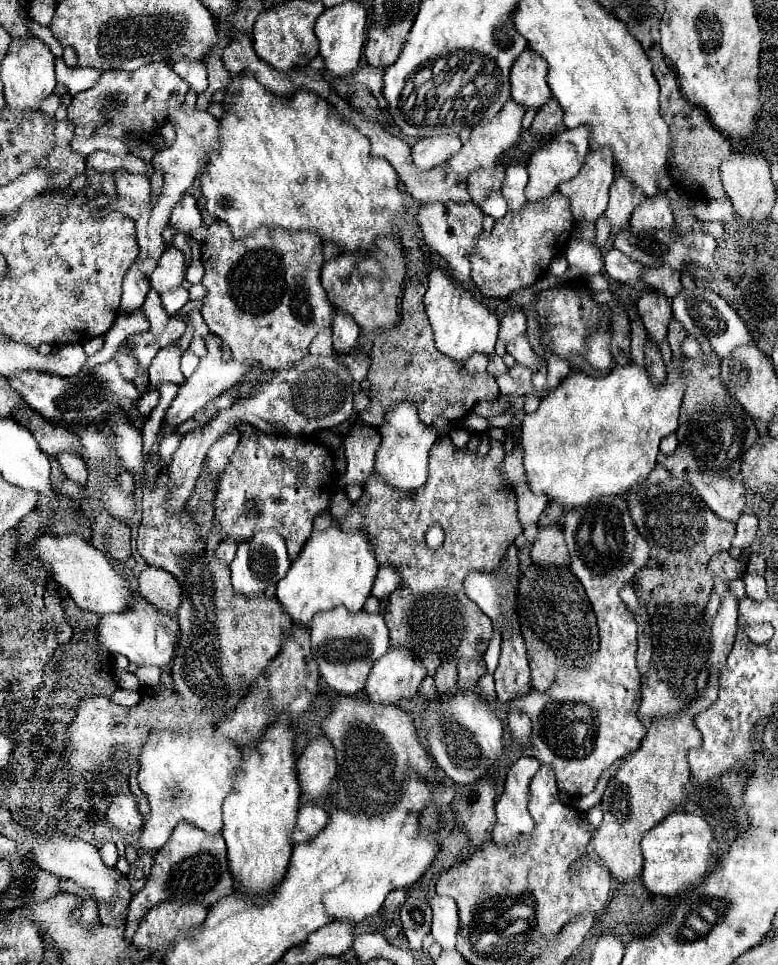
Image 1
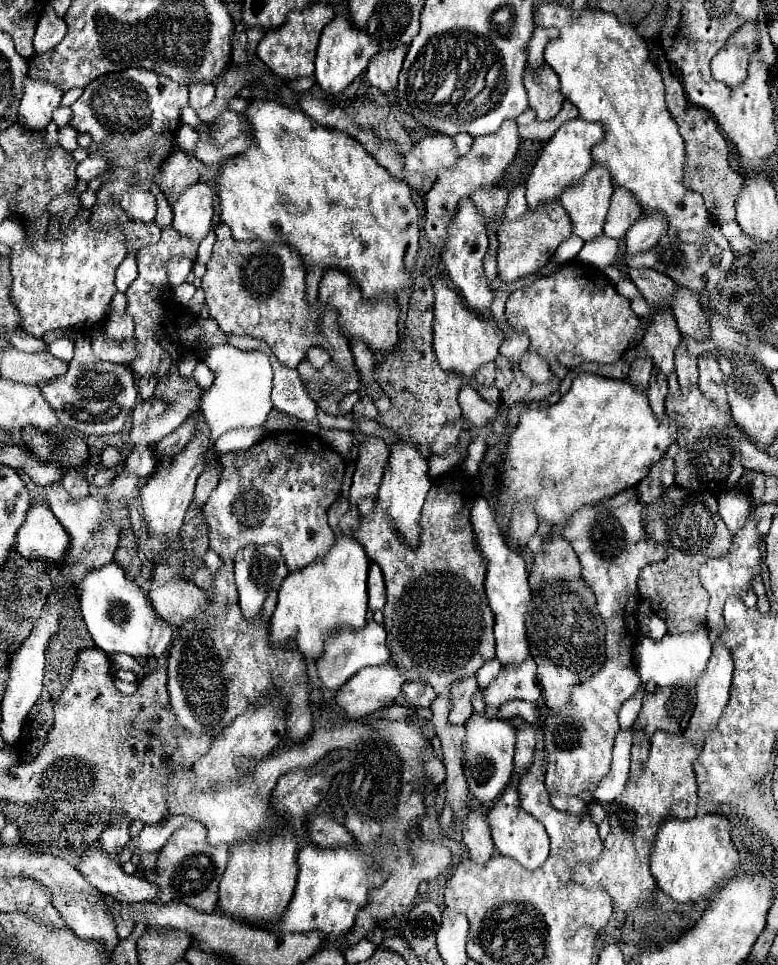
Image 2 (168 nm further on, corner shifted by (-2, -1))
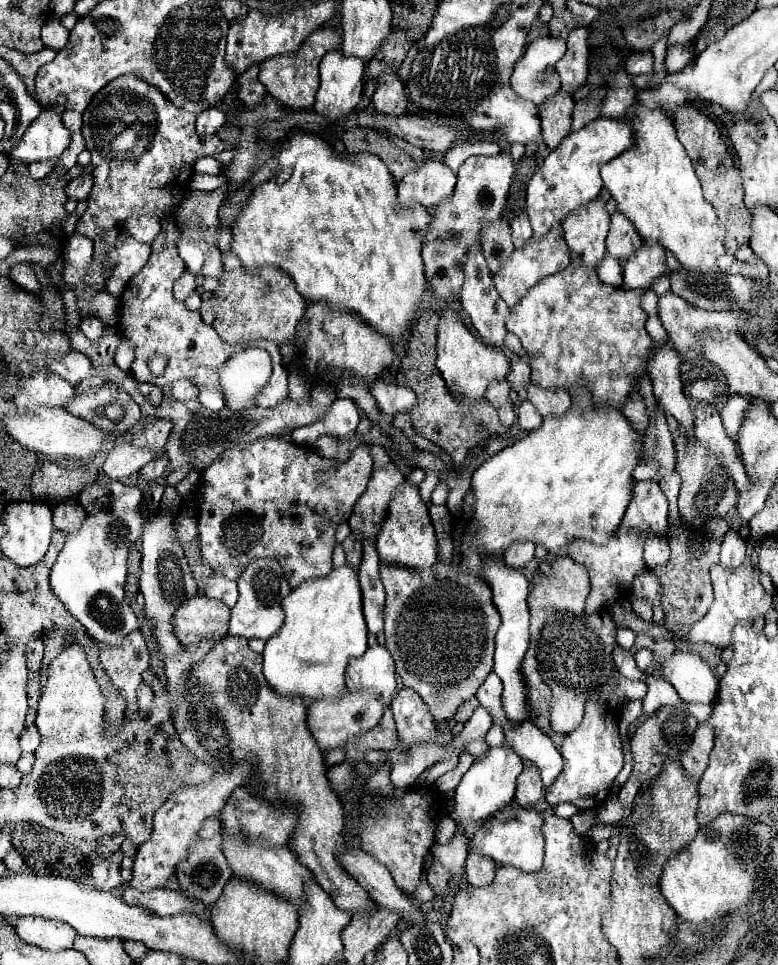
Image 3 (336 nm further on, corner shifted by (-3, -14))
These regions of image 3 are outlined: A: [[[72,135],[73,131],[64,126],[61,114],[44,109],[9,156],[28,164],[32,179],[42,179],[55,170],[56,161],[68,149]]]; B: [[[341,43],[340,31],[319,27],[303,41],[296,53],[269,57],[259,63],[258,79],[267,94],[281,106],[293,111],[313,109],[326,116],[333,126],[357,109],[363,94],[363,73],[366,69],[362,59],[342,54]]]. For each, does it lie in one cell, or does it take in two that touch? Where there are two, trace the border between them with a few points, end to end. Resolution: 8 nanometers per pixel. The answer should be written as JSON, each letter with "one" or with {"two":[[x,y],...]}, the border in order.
{"A":{"two":[[55,161],[50,159],[48,161],[34,161],[28,164]]},"B":{"two":[[340,50],[331,50],[320,60],[318,66],[318,88],[312,108]]}}

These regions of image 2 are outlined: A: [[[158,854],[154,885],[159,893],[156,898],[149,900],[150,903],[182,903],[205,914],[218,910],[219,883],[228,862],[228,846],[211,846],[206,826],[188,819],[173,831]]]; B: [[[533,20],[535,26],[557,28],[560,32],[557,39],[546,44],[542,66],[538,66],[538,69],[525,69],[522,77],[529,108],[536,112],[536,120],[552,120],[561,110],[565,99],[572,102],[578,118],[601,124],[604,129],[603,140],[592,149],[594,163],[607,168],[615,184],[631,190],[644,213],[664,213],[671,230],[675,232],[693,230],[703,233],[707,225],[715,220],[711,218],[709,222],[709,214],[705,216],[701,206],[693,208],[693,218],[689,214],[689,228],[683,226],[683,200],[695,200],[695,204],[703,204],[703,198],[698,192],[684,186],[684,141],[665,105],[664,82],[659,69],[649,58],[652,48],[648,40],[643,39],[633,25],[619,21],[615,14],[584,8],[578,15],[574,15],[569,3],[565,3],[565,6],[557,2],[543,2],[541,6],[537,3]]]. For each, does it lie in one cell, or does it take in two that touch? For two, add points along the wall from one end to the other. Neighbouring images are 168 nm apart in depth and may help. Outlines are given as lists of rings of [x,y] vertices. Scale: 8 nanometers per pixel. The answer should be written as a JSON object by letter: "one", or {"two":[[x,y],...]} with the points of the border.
{"A":"one","B":{"two":[[544,63],[558,77],[559,89],[566,98]]}}

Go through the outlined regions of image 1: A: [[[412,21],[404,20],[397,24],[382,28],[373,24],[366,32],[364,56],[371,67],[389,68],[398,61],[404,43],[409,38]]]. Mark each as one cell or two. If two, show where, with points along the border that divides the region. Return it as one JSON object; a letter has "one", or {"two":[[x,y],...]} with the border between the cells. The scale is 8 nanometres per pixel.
{"A":"one"}

